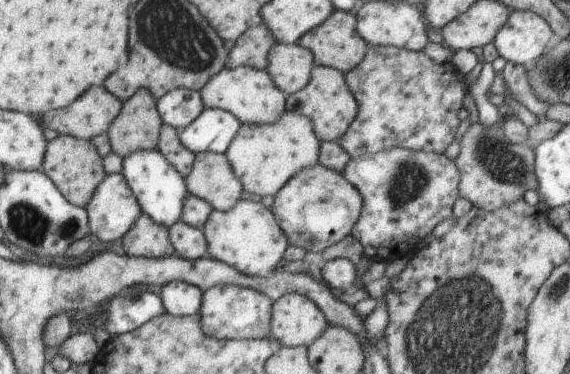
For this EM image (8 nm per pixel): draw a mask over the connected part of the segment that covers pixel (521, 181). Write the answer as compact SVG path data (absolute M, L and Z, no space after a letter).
M503 120L489 126L480 122L471 123L460 137L458 155L453 159L460 172L457 187L460 197L487 212L516 202L518 198L522 198L524 191L535 190L537 186L532 146L527 143L514 144L505 139L502 125Z

